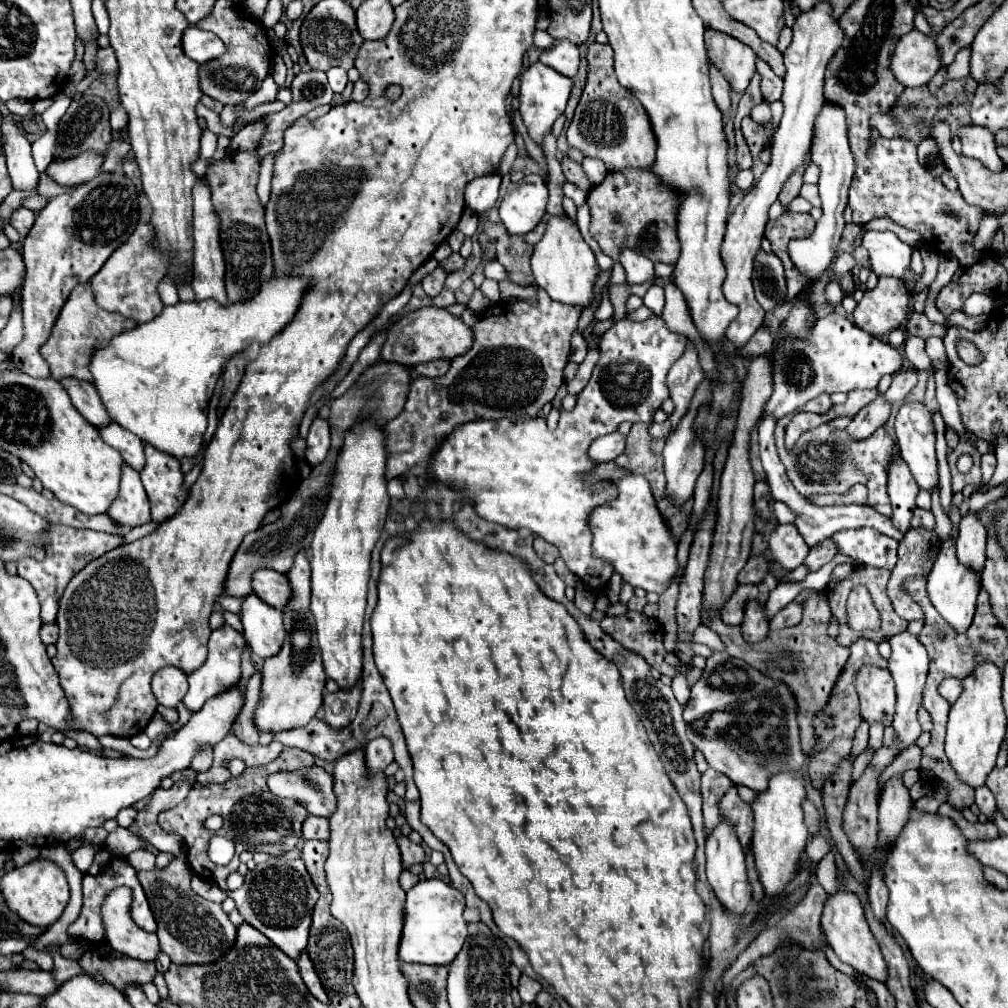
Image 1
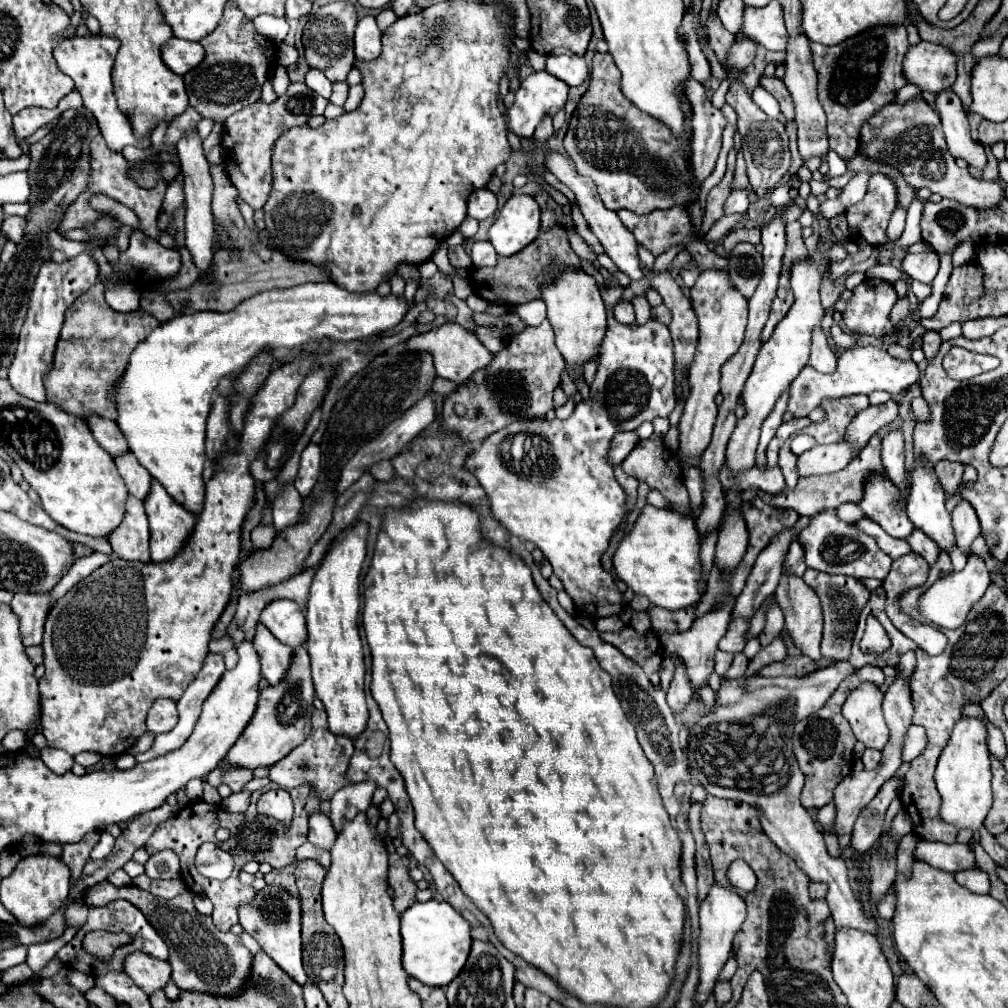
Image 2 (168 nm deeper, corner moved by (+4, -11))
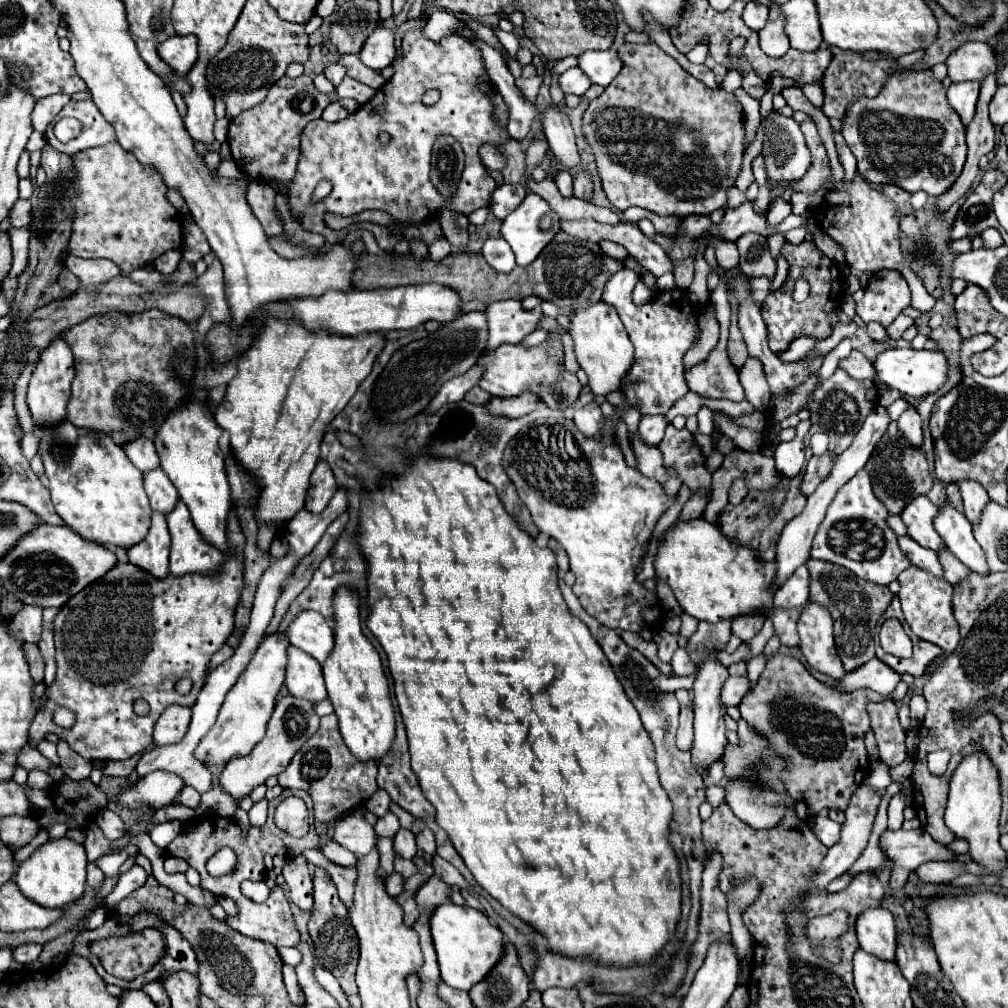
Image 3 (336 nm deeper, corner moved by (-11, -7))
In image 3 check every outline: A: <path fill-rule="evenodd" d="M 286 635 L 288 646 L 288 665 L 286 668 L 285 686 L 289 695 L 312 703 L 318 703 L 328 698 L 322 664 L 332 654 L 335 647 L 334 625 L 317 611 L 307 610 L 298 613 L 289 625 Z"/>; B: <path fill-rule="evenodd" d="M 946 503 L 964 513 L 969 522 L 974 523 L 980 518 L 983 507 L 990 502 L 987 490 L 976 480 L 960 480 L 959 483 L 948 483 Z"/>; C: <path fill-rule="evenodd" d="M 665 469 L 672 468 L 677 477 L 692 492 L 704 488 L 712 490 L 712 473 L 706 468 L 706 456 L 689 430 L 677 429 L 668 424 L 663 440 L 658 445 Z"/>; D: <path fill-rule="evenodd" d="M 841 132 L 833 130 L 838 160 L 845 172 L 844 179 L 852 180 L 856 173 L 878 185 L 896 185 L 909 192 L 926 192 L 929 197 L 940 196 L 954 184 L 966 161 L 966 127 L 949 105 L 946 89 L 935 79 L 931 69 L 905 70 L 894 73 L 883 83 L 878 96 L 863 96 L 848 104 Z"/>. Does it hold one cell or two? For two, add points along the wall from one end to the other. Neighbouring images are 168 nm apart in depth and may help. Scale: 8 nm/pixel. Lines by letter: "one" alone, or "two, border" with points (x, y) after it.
A: two, border (290, 645), (292, 644), (302, 649), (321, 665)
B: two, border (958, 483), (958, 492), (964, 512)
C: one
D: two, border (841, 132), (846, 145), (855, 159), (855, 167), (858, 172)

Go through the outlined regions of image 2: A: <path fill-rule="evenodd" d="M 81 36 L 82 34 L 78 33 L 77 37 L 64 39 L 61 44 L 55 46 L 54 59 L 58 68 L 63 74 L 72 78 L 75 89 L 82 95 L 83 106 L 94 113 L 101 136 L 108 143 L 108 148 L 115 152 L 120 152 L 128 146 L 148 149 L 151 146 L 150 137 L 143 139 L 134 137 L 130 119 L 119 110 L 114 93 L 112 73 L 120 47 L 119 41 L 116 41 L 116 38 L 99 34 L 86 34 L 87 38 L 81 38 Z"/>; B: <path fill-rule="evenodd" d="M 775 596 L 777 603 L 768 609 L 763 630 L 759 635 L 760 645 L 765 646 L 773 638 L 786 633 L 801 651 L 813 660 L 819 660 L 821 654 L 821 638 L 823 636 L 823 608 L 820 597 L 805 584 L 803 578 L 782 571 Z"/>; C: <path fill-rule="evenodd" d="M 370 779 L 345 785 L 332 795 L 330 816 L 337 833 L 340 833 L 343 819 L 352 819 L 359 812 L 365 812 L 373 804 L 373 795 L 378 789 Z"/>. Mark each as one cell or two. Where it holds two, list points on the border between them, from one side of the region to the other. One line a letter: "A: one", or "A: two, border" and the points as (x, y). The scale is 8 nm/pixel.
A: one
B: two, border (777, 603), (783, 612), (784, 631)
C: one

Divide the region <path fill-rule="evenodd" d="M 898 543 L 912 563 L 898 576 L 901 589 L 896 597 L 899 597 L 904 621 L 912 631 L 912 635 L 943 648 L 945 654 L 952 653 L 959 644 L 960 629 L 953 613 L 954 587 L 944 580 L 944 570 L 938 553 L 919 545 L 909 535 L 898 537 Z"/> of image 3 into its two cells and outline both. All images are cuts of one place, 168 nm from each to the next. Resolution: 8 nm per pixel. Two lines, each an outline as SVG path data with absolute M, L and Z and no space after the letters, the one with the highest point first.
M909 535L898 537L901 550L906 554L907 559L911 560L912 565L921 568L935 576L935 579L944 579L944 570L937 552L924 548L911 539Z
M909 566L898 576L901 589L899 597L900 607L904 614L904 621L912 631L912 635L920 640L935 644L943 648L945 654L952 653L957 648L960 640L960 629L953 613L952 597L954 587L944 579L935 579L929 572Z

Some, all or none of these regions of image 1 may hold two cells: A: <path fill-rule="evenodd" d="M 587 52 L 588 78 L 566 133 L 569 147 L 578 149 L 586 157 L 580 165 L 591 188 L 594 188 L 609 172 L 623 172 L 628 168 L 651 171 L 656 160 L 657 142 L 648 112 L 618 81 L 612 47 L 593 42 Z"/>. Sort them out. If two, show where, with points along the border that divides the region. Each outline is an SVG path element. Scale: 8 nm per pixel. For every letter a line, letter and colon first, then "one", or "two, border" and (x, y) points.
A: two, border (586, 157), (598, 158), (608, 172)

